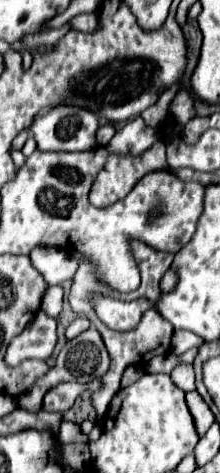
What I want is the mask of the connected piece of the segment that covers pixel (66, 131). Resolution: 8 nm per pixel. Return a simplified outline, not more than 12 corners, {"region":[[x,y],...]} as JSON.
{"region":[[55,106],[37,114],[39,150],[79,152],[97,146],[95,112]]}

